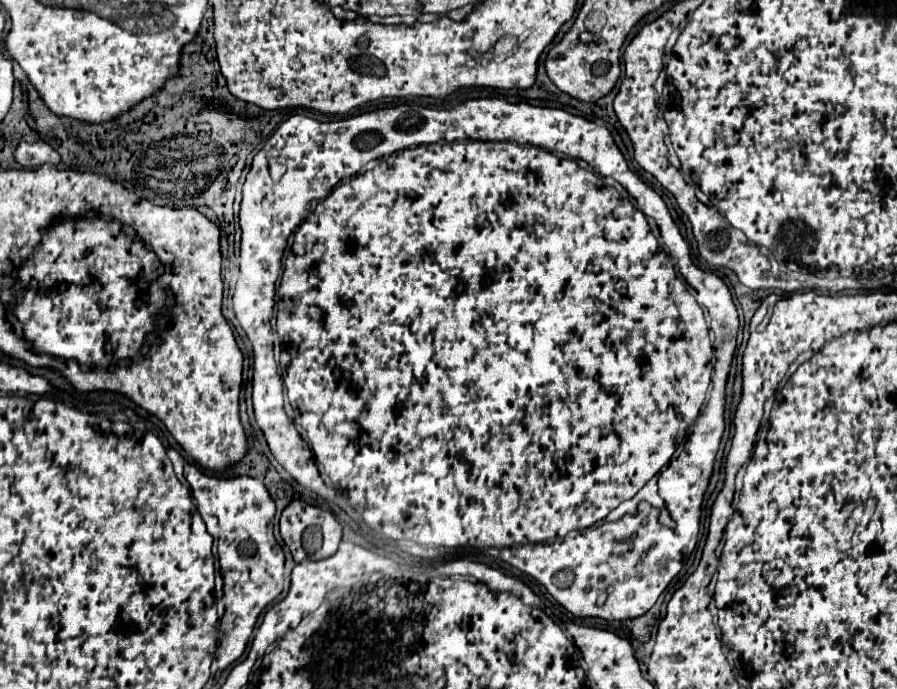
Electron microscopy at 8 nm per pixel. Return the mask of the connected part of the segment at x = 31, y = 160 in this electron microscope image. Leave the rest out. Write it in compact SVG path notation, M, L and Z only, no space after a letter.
M21 141L15 149L15 161L25 167L25 169L33 169L33 167L41 167L45 163L53 163L57 165L61 161L59 153L47 145L45 141L35 141L35 143L27 143Z

